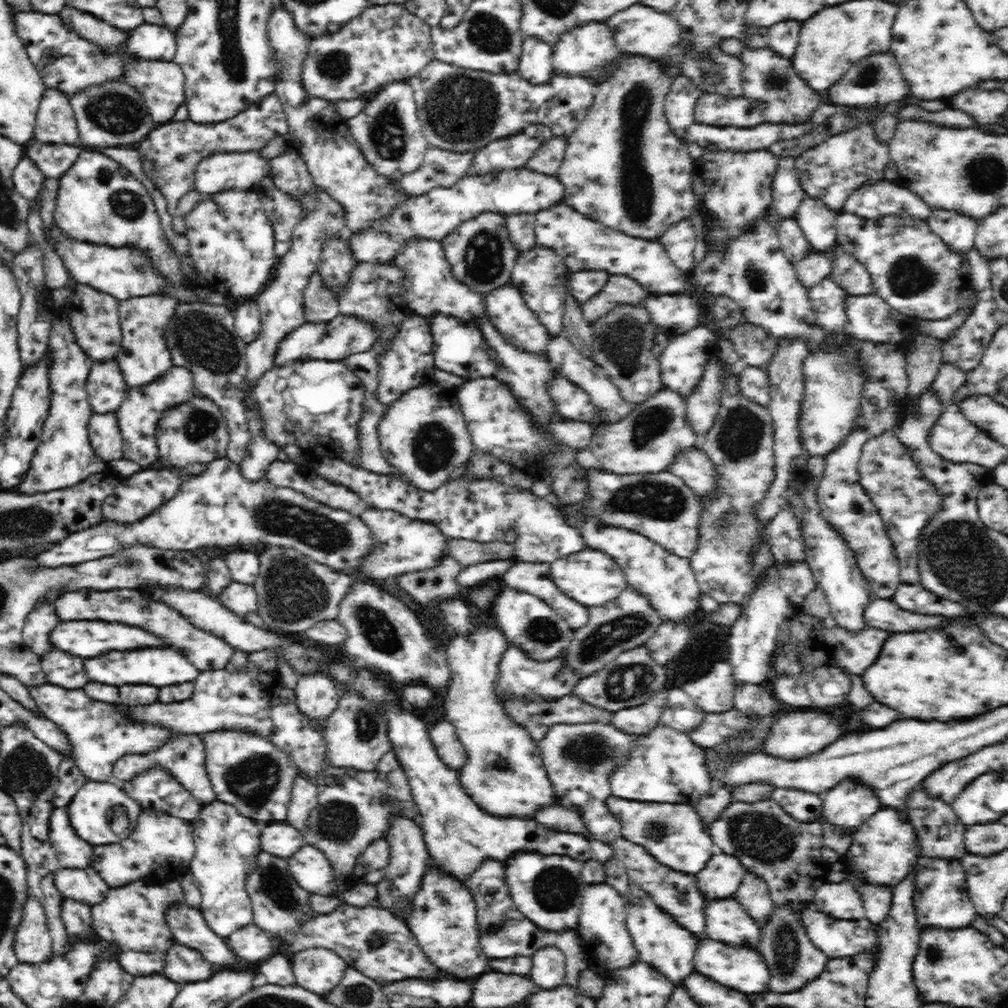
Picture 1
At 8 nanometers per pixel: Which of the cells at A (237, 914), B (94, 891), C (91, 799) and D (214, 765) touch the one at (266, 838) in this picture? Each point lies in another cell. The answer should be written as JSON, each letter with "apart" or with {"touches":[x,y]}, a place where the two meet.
{"A":{"touches":[259,836]},"B":"apart","C":"apart","D":{"touches":[273,822]}}

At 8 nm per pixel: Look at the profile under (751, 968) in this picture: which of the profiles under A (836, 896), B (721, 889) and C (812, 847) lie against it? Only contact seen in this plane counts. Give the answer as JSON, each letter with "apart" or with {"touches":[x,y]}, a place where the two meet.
{"A":"apart","B":"apart","C":"apart"}

